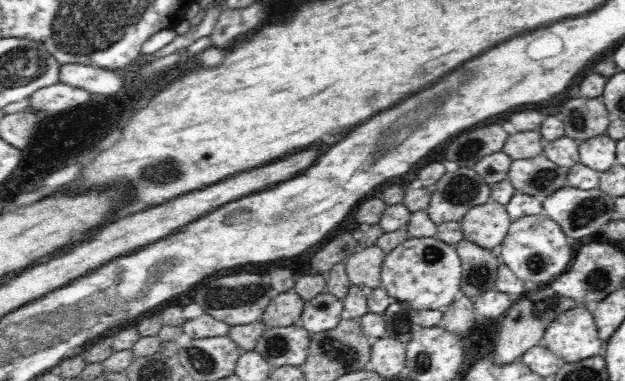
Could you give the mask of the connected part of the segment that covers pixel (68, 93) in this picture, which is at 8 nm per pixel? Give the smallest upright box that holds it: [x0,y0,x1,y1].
[28,81,89,113]

